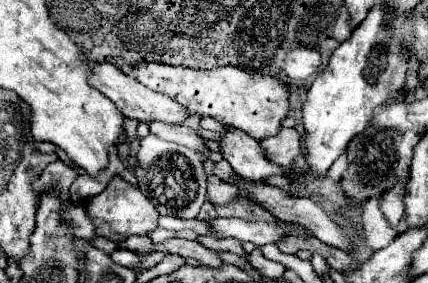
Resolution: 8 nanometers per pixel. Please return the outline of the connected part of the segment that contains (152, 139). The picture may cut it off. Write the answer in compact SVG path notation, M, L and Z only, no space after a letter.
M154 134L140 140L136 178L138 178L142 194L148 196L148 200L158 204L156 208L162 216L176 216L176 218L192 220L198 216L202 204L208 200L206 198L208 176L204 172L200 154L180 144L166 142Z

